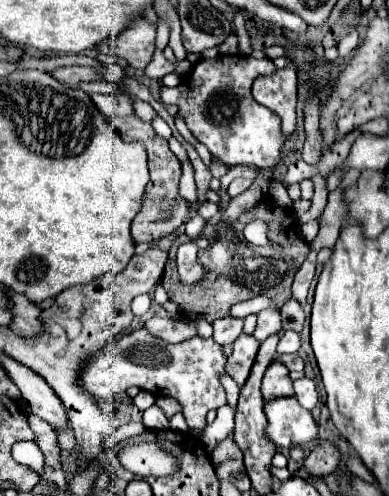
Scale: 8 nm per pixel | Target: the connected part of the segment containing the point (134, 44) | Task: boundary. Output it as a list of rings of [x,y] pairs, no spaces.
[[[136,19],[130,29],[126,29],[118,37],[110,37],[108,41],[100,43],[98,51],[126,59],[128,65],[134,69],[144,69],[152,59],[154,39],[156,27],[146,19]]]

